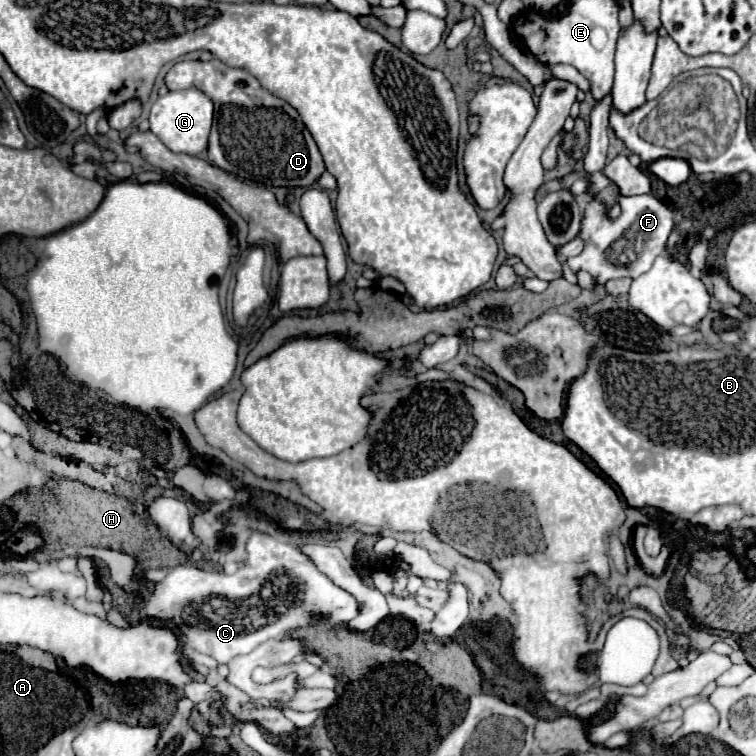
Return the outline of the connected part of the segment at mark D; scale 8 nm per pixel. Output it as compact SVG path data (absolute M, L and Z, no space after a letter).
M211 58L207 62L201 60L179 60L171 66L171 70L165 74L165 86L169 90L183 90L183 88L191 88L197 86L201 88L215 104L215 120L213 120L213 128L211 128L211 136L209 136L209 162L225 172L231 172L239 178L245 180L255 180L263 186L311 186L321 172L325 170L321 152L311 136L311 132L307 130L307 126L303 124L299 112L285 100L277 98L275 94L271 94L269 90L265 90L259 80L249 74L243 68L231 68L227 64L223 64L219 58Z

